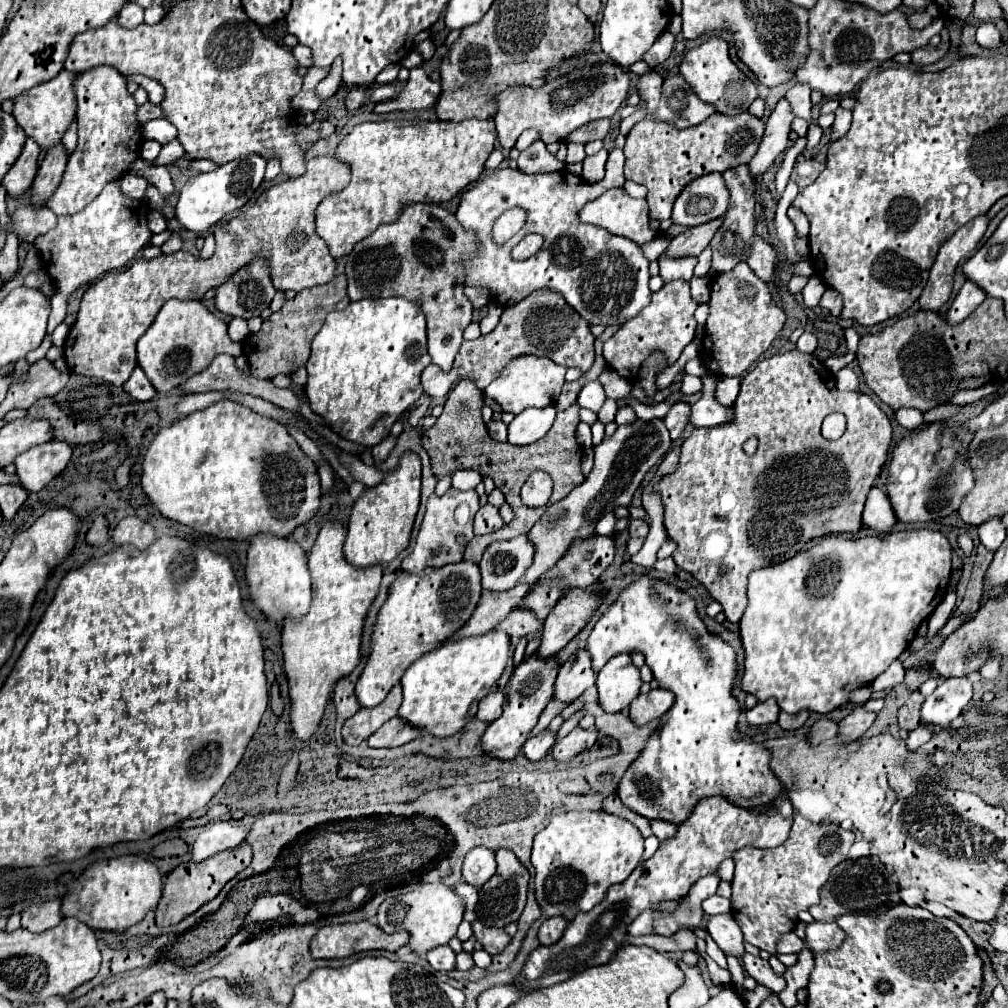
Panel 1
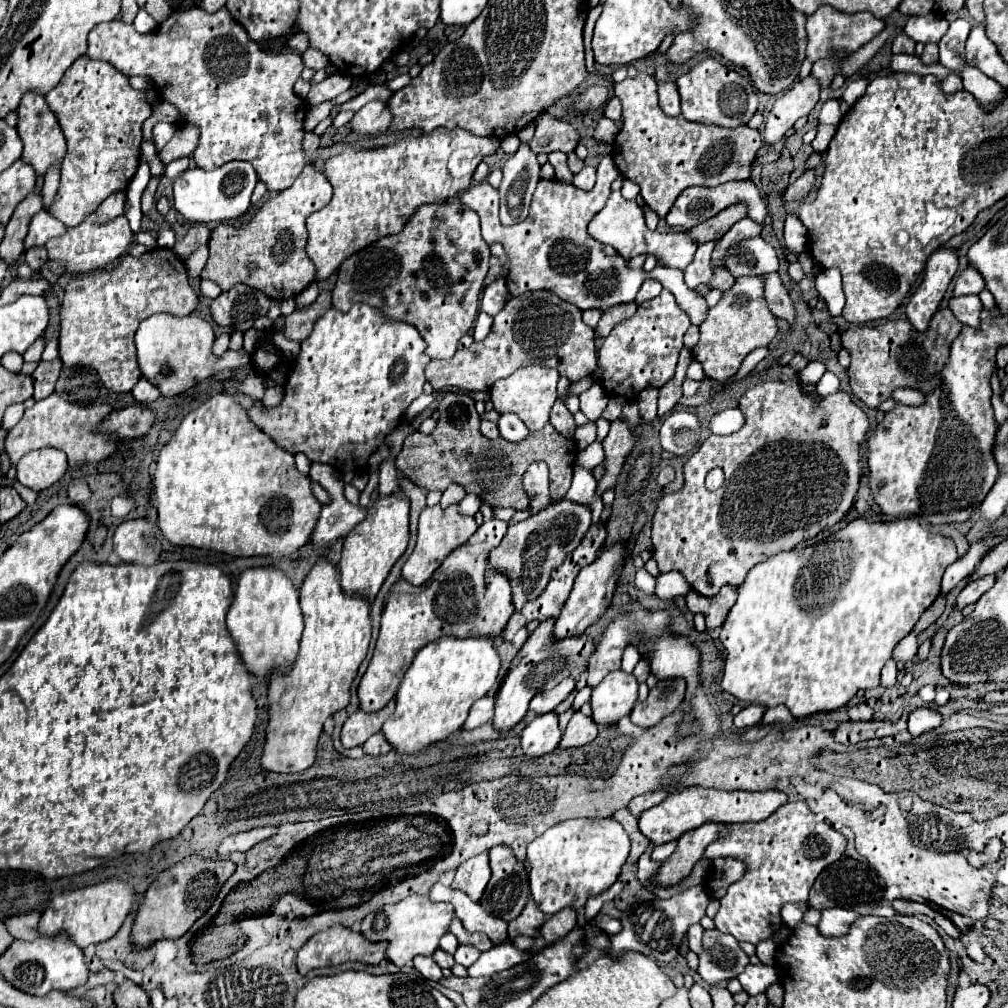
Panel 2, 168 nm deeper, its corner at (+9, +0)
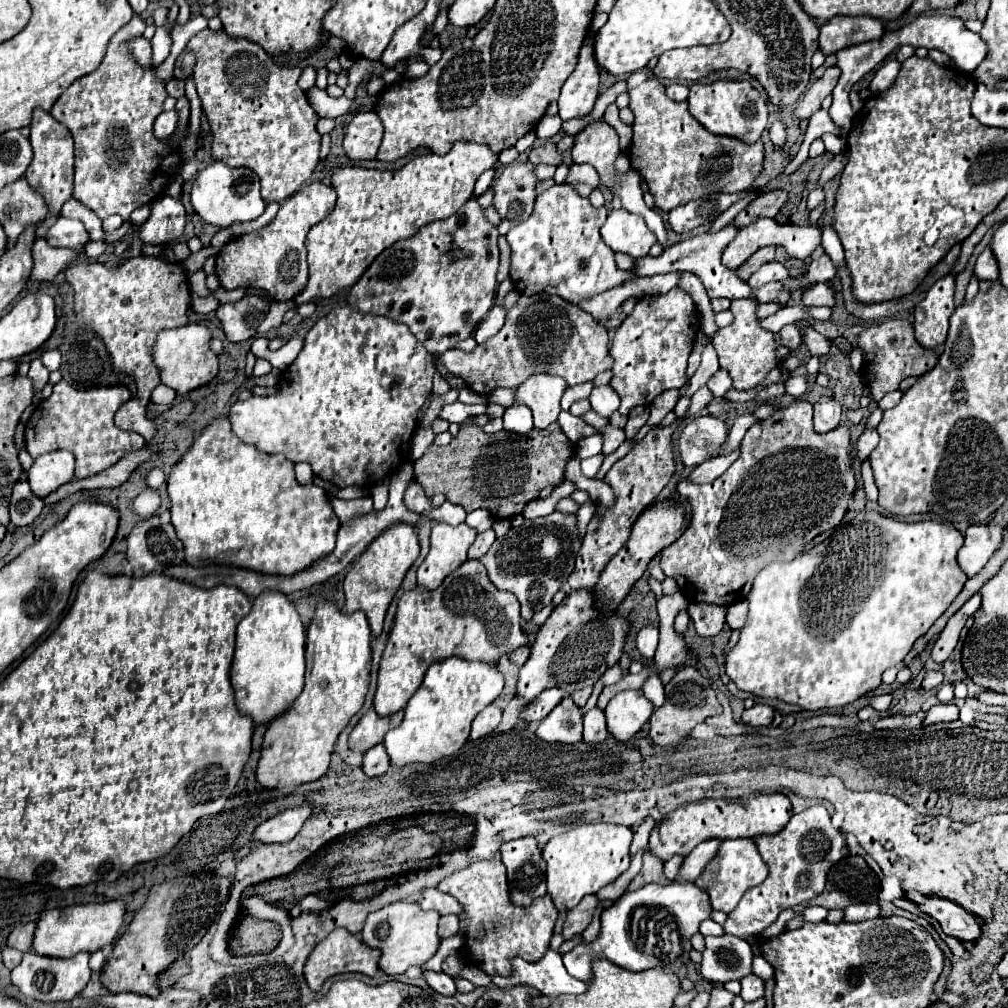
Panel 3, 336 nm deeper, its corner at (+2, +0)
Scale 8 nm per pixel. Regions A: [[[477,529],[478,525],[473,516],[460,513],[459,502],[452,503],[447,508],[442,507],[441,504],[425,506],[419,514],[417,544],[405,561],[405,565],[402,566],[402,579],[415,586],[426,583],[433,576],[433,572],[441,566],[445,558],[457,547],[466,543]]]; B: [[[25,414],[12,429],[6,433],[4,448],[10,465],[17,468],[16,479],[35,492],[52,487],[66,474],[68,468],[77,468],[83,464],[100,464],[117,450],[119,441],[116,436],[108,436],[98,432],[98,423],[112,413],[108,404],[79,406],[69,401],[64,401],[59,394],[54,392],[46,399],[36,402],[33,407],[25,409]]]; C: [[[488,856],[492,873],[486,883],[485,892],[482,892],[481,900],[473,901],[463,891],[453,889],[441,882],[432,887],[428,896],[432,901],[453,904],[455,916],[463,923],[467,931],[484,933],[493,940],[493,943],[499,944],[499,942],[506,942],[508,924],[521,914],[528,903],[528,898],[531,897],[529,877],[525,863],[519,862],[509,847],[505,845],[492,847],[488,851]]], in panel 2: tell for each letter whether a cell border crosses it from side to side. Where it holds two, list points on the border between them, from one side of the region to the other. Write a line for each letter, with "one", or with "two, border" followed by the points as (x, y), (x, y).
A: one
B: two, border (16, 465), (29, 450), (50, 446), (59, 448), (65, 454), (69, 466)
C: two, border (478, 901), (480, 906), (487, 912), (508, 923)

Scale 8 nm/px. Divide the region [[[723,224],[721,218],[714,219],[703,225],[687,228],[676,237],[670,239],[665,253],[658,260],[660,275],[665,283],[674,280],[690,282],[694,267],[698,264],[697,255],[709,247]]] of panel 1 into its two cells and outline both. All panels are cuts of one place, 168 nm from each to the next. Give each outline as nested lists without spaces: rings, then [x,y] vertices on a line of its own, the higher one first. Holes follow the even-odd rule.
[[[719,218],[703,225],[687,228],[670,239],[665,255],[674,258],[700,255],[709,247],[710,240],[714,238],[722,224],[723,220]]]
[[[665,253],[658,260],[660,275],[665,283],[674,280],[690,282],[693,277],[694,267],[698,264],[697,256],[670,257]]]

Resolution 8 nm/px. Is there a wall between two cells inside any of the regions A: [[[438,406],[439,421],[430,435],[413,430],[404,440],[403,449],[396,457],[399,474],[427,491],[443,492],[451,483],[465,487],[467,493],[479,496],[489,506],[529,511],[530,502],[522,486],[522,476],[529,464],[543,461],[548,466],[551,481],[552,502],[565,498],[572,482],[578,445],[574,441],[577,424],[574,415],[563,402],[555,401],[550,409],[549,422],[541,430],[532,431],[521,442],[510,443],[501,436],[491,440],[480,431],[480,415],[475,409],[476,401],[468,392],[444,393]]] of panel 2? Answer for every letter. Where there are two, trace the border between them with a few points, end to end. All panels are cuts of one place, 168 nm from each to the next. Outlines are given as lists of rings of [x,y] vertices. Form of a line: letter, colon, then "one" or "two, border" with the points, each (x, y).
A: two, border (549, 421), (561, 434), (573, 438)

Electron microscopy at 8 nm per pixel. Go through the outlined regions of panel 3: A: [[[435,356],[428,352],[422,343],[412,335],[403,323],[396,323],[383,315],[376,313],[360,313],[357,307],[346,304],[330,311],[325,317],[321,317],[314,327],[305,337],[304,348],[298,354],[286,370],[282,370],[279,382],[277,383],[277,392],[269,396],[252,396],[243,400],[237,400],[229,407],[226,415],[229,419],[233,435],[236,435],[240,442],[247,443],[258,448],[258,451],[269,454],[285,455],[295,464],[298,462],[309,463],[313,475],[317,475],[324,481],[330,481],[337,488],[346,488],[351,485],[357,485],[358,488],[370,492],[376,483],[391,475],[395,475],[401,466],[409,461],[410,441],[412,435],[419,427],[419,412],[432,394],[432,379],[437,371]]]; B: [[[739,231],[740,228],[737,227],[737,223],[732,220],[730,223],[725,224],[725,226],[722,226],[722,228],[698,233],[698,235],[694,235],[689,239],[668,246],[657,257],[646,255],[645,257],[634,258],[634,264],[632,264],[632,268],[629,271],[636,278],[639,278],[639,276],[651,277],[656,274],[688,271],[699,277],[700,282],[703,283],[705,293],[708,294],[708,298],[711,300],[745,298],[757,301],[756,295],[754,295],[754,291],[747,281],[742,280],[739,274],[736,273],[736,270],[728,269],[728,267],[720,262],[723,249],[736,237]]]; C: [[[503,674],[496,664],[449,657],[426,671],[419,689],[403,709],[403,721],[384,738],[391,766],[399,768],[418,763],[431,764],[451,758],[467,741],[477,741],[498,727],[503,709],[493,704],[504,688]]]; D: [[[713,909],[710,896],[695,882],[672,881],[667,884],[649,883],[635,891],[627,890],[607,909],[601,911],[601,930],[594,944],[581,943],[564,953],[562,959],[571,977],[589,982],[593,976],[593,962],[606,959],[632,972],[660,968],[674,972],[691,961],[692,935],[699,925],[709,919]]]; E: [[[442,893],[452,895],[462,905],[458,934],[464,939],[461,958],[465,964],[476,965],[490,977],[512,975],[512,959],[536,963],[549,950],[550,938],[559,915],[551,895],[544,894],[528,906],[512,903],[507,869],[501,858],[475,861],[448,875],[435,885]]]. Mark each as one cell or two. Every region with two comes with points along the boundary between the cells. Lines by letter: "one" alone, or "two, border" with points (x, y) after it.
A: one
B: one
C: two, border (492, 704), (488, 704), (471, 721), (469, 739)
D: one
E: one

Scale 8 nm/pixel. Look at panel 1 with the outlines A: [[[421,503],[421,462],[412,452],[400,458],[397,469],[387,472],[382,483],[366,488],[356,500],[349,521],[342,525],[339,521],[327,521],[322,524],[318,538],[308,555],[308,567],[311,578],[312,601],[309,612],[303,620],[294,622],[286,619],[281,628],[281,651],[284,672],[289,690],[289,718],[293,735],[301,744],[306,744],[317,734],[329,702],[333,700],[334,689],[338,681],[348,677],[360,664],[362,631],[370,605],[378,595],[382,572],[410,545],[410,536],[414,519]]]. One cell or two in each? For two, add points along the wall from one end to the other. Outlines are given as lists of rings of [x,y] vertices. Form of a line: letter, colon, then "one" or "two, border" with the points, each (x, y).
A: two, border (346, 525), (342, 550), (343, 557), (358, 568), (373, 564), (378, 564), (382, 568)

